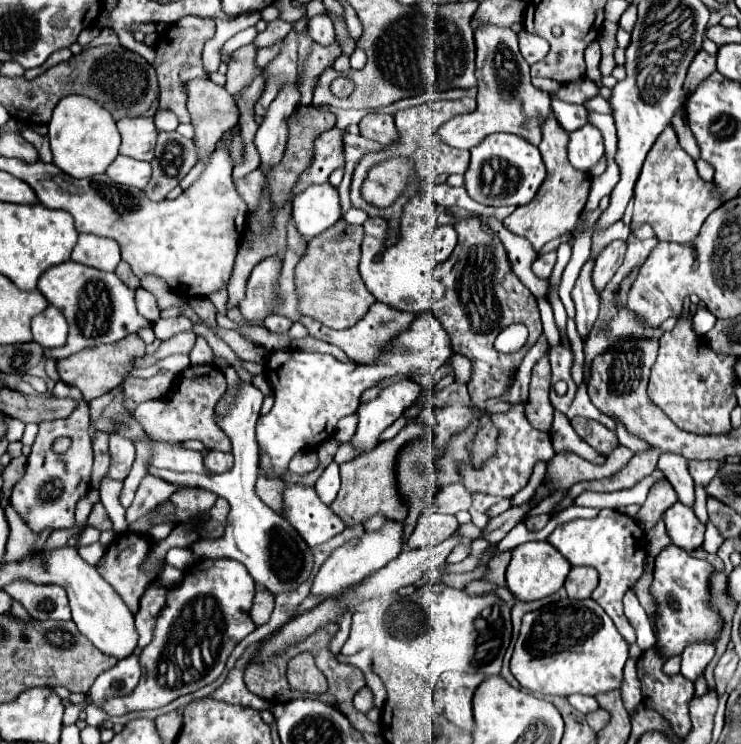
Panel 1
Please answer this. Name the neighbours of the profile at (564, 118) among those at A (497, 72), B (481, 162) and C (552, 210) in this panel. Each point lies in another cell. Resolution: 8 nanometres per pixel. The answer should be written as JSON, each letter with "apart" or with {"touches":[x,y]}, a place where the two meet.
{"A":{"touches":[549,103]},"B":"apart","C":{"touches":[559,124]}}

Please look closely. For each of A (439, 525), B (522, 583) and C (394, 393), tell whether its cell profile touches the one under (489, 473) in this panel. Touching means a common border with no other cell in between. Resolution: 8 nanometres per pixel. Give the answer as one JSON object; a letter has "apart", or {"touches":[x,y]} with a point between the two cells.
{"A":"apart","B":"apart","C":"apart"}

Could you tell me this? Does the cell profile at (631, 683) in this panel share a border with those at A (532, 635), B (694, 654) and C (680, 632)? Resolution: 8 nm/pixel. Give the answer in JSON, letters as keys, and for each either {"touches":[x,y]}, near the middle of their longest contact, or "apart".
{"A":{"touches":[622,672]},"B":"apart","C":"apart"}

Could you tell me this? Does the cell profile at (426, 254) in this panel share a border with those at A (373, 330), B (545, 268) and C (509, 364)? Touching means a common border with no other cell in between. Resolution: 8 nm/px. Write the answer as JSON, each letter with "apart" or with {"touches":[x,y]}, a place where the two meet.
{"A":{"touches":[395,308]},"B":"apart","C":{"touches":[442,286]}}

